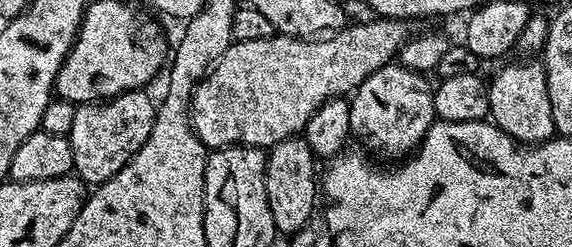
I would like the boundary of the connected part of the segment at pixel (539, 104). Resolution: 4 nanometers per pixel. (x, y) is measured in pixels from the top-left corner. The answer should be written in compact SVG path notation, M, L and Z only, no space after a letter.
M519 59L507 65L495 78L490 78L489 95L490 120L505 135L509 135L520 145L540 145L556 136L553 123L553 103L549 103L549 83L539 59Z

